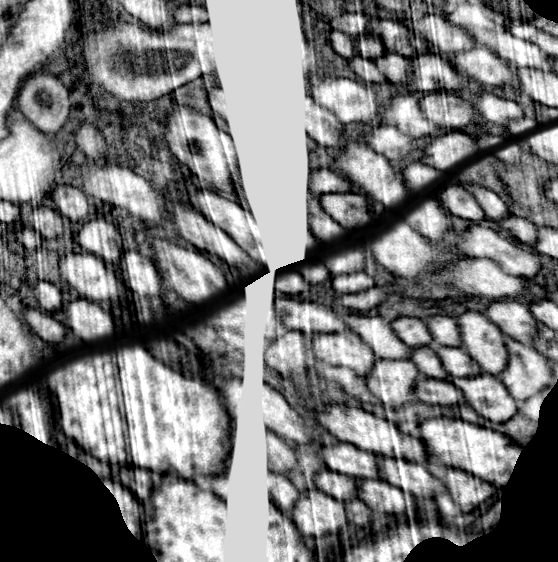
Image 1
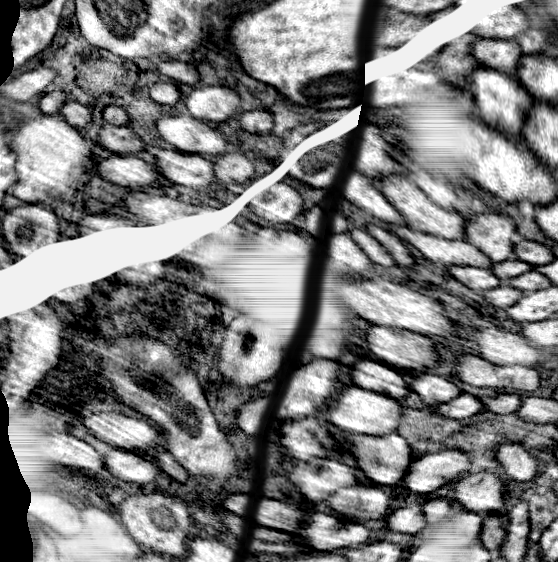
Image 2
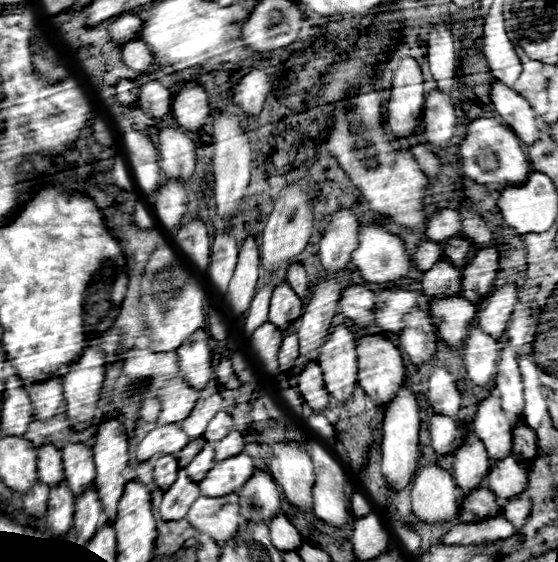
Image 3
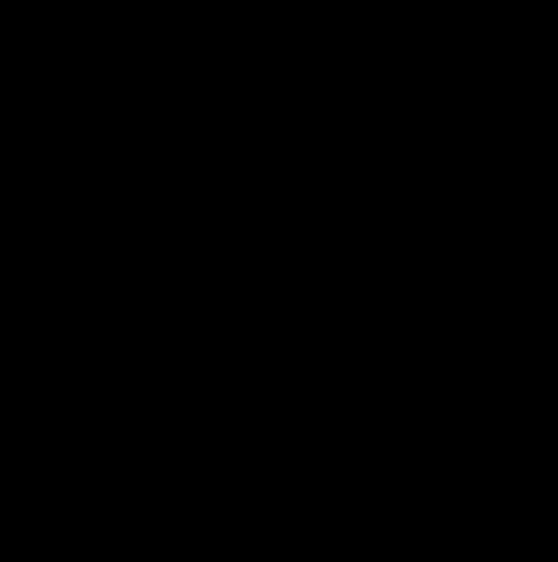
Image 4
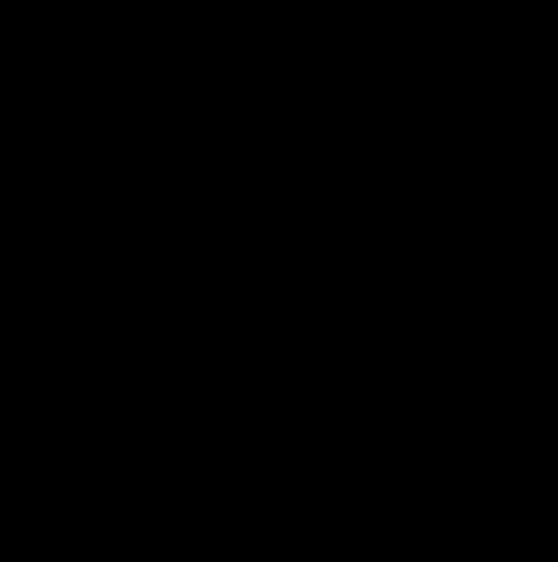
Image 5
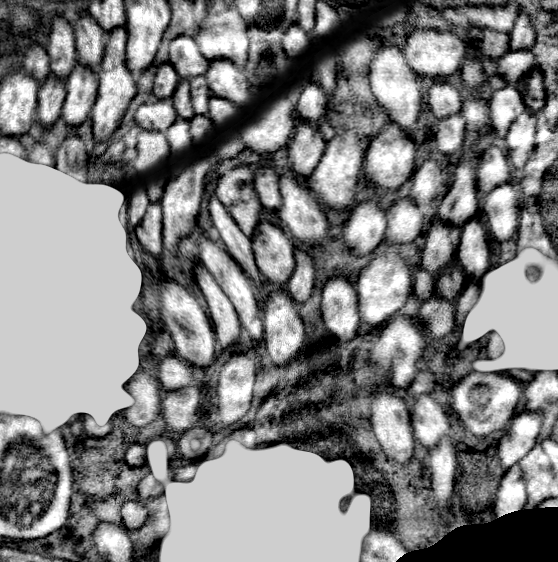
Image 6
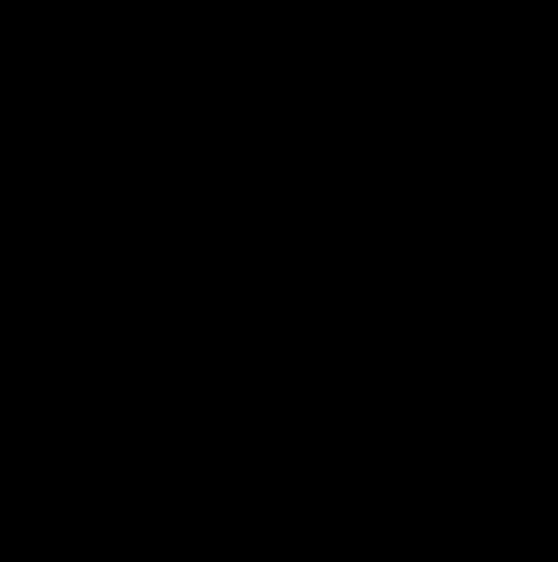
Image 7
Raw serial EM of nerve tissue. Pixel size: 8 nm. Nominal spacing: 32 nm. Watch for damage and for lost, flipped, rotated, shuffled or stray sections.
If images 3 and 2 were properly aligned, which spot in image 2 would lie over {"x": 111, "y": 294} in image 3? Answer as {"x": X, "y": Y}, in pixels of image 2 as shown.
{"x": 346, "y": 95}

